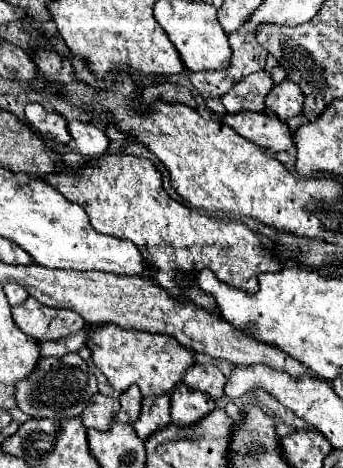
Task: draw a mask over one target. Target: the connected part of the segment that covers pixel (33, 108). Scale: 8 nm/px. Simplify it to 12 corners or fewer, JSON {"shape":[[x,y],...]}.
{"shape":[[25,106],[27,122],[45,138],[67,144],[71,134],[59,112]]}

